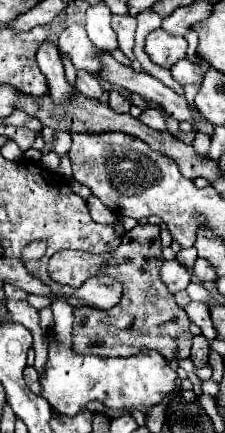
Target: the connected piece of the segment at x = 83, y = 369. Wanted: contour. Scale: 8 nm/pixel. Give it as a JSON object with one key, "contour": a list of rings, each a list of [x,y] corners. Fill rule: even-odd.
{"contour":[[[52,302],[54,326],[48,334],[48,364],[46,376],[40,380],[42,396],[50,406],[64,416],[76,416],[86,408],[88,402],[100,400],[108,408],[140,410],[148,412],[150,406],[162,402],[176,384],[176,372],[168,366],[166,358],[154,350],[142,350],[128,358],[100,358],[82,356],[70,348],[72,338],[72,308],[68,302]]]}

